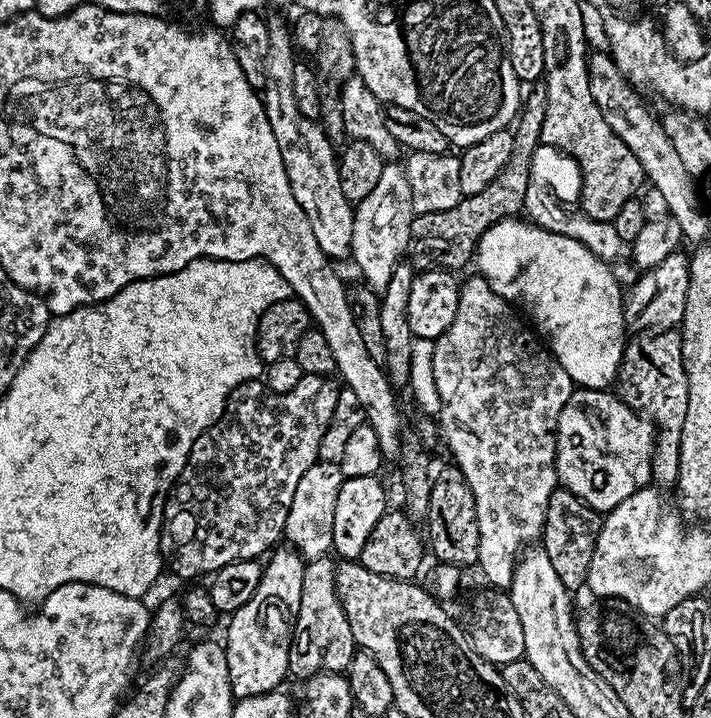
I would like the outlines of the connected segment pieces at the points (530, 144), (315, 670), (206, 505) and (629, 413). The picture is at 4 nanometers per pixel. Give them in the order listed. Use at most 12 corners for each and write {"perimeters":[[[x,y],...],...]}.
{"perimeters":[[[534,83],[502,174],[450,210],[413,215],[410,263],[453,274],[490,226],[524,212],[546,118]],[[309,560],[288,670],[343,673],[357,652],[336,564]],[[240,384],[164,501],[160,555],[211,574],[281,543],[340,388]],[[612,390],[558,414],[556,479],[595,512],[653,479],[656,429]]]}

